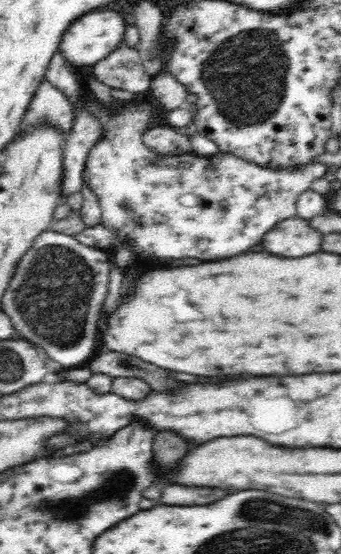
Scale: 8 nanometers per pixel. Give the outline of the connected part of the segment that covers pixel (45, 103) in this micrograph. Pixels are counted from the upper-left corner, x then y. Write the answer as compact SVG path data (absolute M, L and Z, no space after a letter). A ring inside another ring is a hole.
M44 81L34 94L19 131L23 132L26 130L26 126L31 126L37 122L50 120L69 133L73 111L72 104L64 98L64 94L50 82Z

